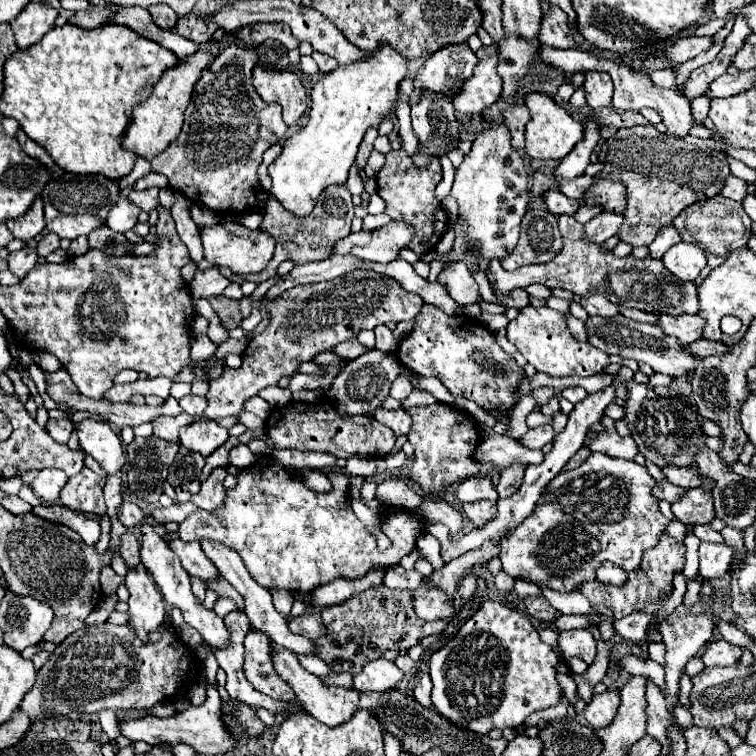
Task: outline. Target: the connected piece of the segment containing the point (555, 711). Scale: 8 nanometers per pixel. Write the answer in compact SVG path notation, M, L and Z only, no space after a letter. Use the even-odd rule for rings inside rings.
M563 696L563 702L561 702L561 704L531 714L525 719L524 723L519 728L518 734L523 734L524 727L536 725L543 721L555 719L564 720L567 715L569 705L569 700L566 698L566 696Z

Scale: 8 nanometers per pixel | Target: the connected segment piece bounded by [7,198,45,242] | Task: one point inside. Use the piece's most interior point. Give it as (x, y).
(31, 225)

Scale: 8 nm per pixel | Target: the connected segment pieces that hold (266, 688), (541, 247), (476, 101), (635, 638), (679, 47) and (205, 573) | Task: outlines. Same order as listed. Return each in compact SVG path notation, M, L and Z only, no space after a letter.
M251 632L245 636L243 670L253 688L273 700L291 700L295 696L289 684L275 672L269 660L269 638L261 632Z
M531 200L521 220L521 236L513 252L505 258L503 268L513 272L525 264L541 264L551 260L563 248L557 218L539 200Z
M493 44L492 49L493 54L491 54L491 46L483 46L477 52L481 62L475 68L475 74L469 80L465 80L463 88L453 98L453 106L457 112L481 114L483 110L493 106L497 102L497 98L501 96L501 84L503 82L495 70L497 45Z
M633 612L633 614L629 614L629 616L621 618L621 620L615 620L613 628L621 638L641 646L641 652L647 658L649 654L645 636L649 622L651 622L651 616L647 616L643 612Z
M687 36L687 38L679 38L671 48L667 48L665 56L671 64L681 64L681 62L691 60L697 54L709 50L711 46L713 46L711 36Z
M169 534L165 536L169 548L179 556L183 568L197 578L203 580L219 580L221 572L219 568L213 564L213 560L207 558L207 554L203 552L199 542L183 542L177 534Z

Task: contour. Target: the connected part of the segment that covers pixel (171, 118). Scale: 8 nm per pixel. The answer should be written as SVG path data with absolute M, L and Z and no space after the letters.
M215 40L203 42L203 44L199 44L199 50L193 56L189 56L185 62L179 60L175 68L169 68L161 76L161 80L155 84L149 100L145 100L145 104L139 104L139 108L133 110L133 120L125 134L125 146L131 152L137 152L137 156L143 156L143 158L153 158L159 152L163 152L179 136L183 120L185 120L185 110L193 96L195 84L201 80L203 70L211 64L211 60L217 58L219 52L221 52L219 42L215 42Z

